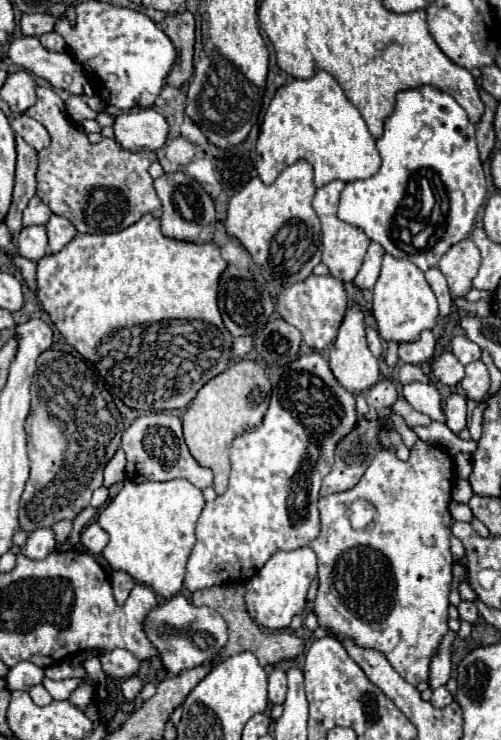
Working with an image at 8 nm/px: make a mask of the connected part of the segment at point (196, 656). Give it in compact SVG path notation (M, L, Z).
M182 594L172 596L168 602L160 604L154 612L150 612L150 616L146 618L146 634L158 648L162 664L172 674L180 674L184 670L212 660L228 642L228 626L224 618L208 606L198 608L190 604Z

